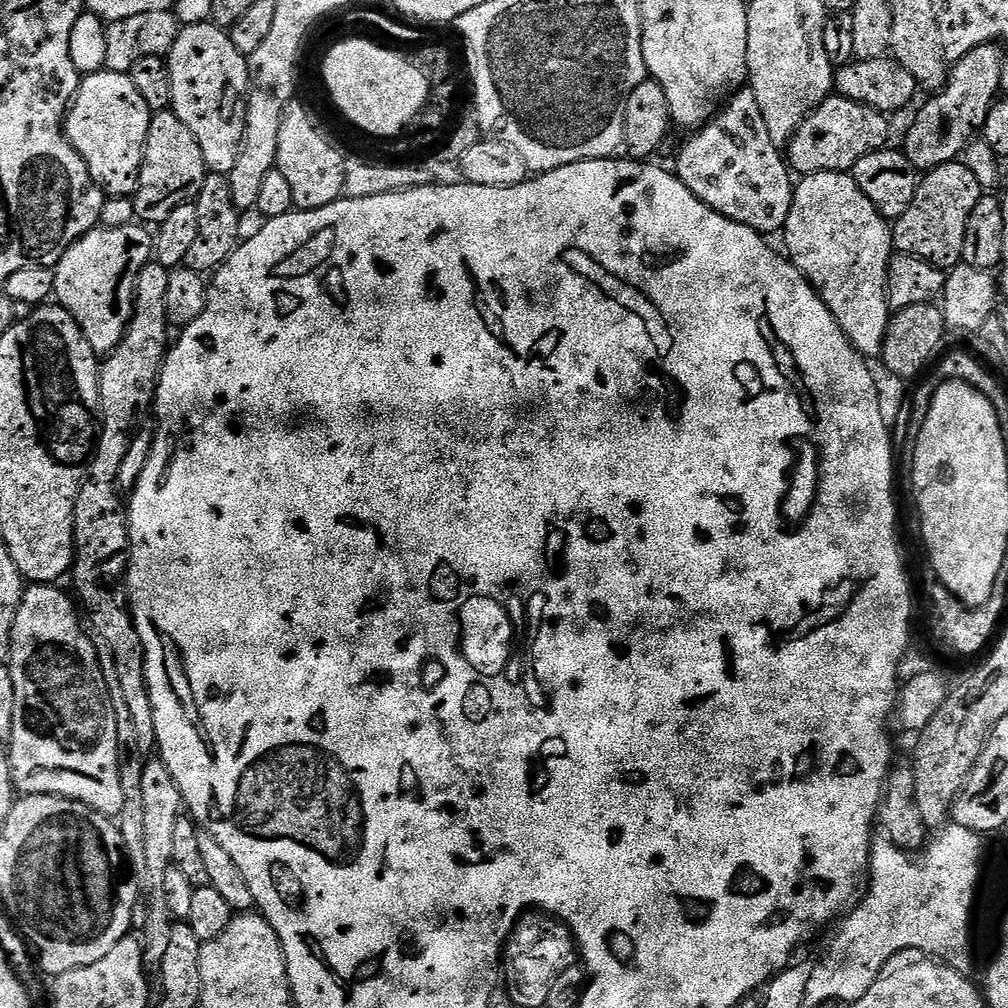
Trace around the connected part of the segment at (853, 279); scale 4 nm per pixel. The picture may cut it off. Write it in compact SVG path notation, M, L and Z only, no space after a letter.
M814 172L803 177L792 193L790 214L782 229L786 255L813 288L820 293L822 302L834 314L846 338L865 358L879 357L884 351L884 339L890 319L888 306L888 264L894 255L892 228L889 221L862 194L858 182L848 172Z

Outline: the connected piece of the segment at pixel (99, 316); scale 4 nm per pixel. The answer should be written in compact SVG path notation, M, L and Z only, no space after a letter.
M133 222L117 228L93 228L81 240L74 242L54 265L55 303L76 319L86 342L90 342L96 353L110 354L120 345L132 321L132 311L136 309L136 283L140 272L153 256L153 233Z

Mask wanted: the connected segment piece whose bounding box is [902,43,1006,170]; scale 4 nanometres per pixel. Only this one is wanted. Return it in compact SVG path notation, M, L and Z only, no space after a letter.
M999 43L983 44L970 50L970 54L962 54L962 58L951 65L948 83L935 94L929 95L932 97L917 110L916 117L913 118L912 125L909 126L908 133L904 136L904 144L902 144L902 150L917 170L931 170L943 164L953 163L972 143L978 130L983 129L992 105L996 103L1002 92L1000 83L1006 53L1000 48L1003 47Z

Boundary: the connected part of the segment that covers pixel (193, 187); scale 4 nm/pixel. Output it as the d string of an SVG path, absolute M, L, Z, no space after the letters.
M171 110L157 111L152 117L150 134L147 136L138 190L136 195L131 197L136 220L148 226L159 226L163 220L170 218L173 210L178 210L178 206L195 201L196 195L202 190L202 182L206 182L209 174L206 162L202 158L202 146L198 144L194 134L190 134L190 126L186 126L186 122L182 122L182 118L178 118Z

